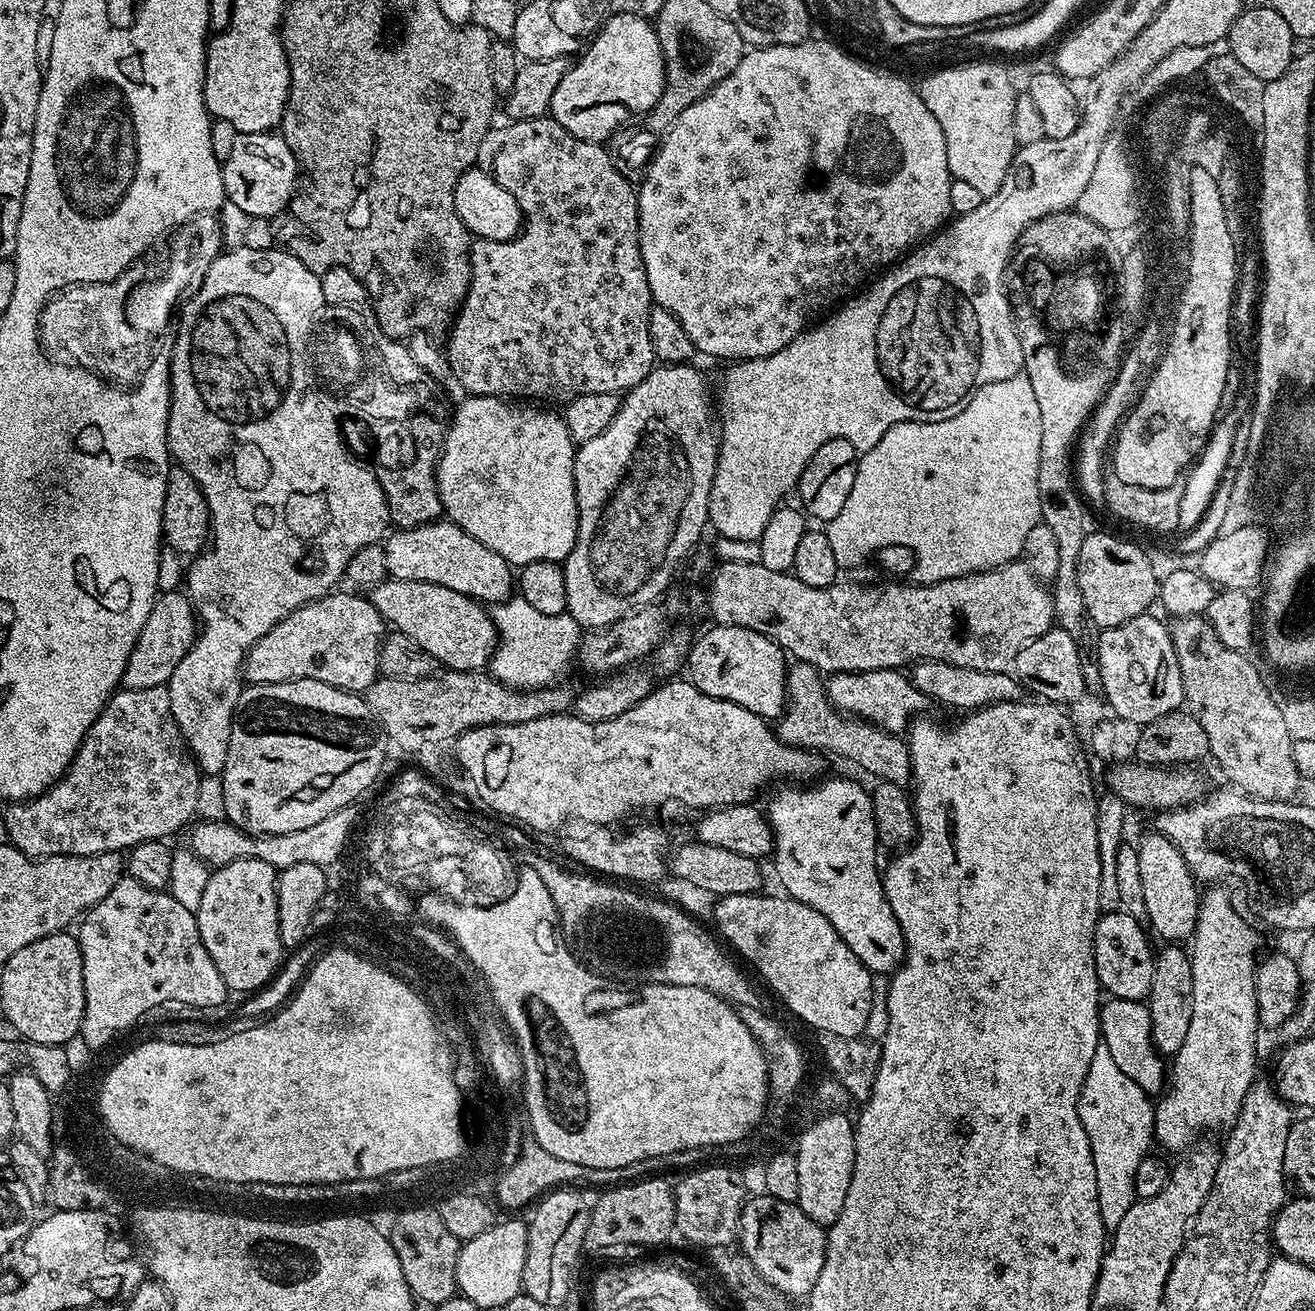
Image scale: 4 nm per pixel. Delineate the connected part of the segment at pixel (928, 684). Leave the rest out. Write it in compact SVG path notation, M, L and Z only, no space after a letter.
M937 660L915 661L910 668L910 679L913 686L924 696L934 702L938 700L950 708L979 710L990 704L1023 700L1026 696L1025 685L1011 671L970 670L966 666L954 666L950 662L938 662Z

